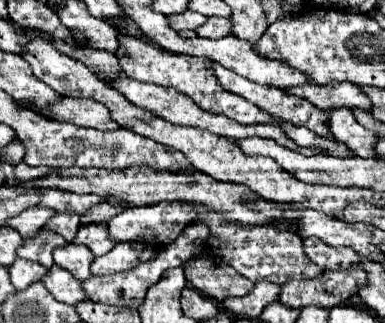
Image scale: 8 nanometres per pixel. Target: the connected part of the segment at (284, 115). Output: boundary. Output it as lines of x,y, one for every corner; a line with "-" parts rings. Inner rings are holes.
212,63
212,69
214,69
214,75
216,75
218,83
222,85
222,89
226,89
226,91
230,91
234,95
240,95
240,97
252,101
254,105
258,105
262,111
270,113
272,117
278,117
282,121
290,121
294,125
302,125
306,129
312,129
320,137
330,137
330,131
326,129
326,123
324,123
324,119
326,119
324,111
314,109
314,105
310,105
308,101
302,101
300,97
294,97
294,95
288,95
288,93
282,93
282,89
278,89
278,87
268,87
268,85
258,85
258,83
246,81
244,77
238,77
230,69
222,67
220,63

